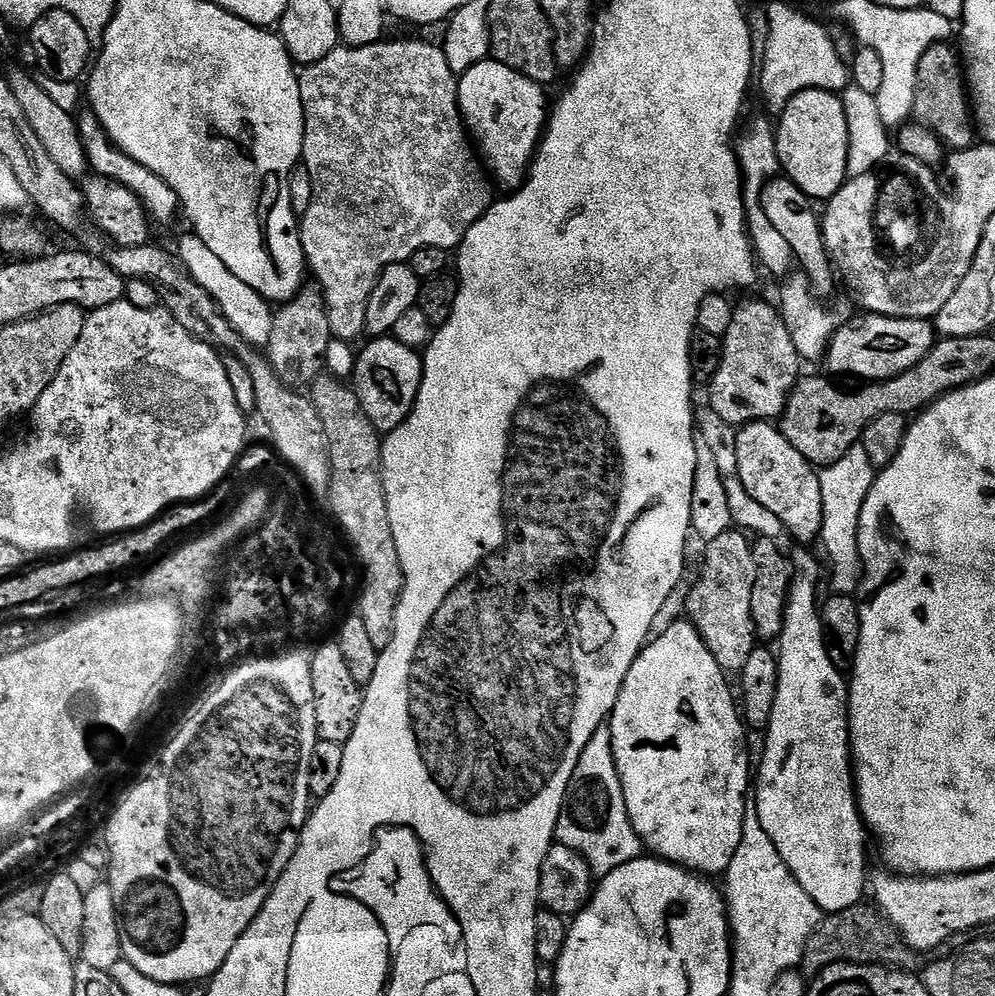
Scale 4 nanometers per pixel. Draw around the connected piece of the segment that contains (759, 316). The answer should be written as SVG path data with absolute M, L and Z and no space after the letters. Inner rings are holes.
M748 300L745 304L735 305L730 318L730 330L722 338L724 353L718 366L718 374L714 374L712 383L707 385L707 403L716 411L722 420L733 426L743 426L756 421L775 421L784 415L784 407L788 404L788 396L796 388L796 381L802 375L802 361L794 346L794 338L786 326L784 317L775 307L772 308L764 300Z

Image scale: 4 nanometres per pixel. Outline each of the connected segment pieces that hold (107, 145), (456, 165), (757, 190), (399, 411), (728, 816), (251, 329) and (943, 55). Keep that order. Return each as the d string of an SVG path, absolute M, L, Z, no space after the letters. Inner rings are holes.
M91 110L79 113L76 125L82 138L82 146L86 150L88 167L95 175L104 176L108 180L117 180L122 186L134 190L134 194L138 194L149 217L155 223L157 220L160 224L168 224L175 218L176 212L178 216L181 206L176 192L170 190L170 186L166 182L162 182L162 178L158 178L158 174L154 174L154 170L146 170L146 166L134 162L134 158L130 158L122 149L116 147Z
M385 39L361 48L341 46L326 54L322 62L307 65L299 73L300 89L302 90L302 106L304 107L304 155L303 167L307 168L312 183L310 210L299 217L302 250L307 267L316 275L315 283L324 293L324 301L328 307L330 330L333 337L345 342L353 342L365 335L366 302L386 266L403 264L411 261L412 255L423 248L459 249L460 243L466 238L470 226L486 215L494 203L492 196L493 181L470 139L468 129L460 116L460 103L456 86L457 73L450 70L446 62L446 54L439 43L427 44L424 40L390 40Z
M767 115L764 116L754 117L744 137L742 134L738 140L740 175L744 181L744 209L748 219L748 235L752 238L752 249L756 252L759 267L763 271L765 268L772 276L787 278L793 275L796 255L790 250L790 242L786 242L786 237L771 224L770 218L766 218L766 210L762 210L762 190L769 180L777 179L781 171L774 124L767 120Z
M391 335L372 338L356 356L356 366L352 370L350 377L351 387L354 389L356 397L362 402L362 410L366 410L366 418L381 434L392 432L412 412L413 406L420 393L420 383L424 377L424 361L421 353L410 346L402 346L402 342L392 339Z
M676 620L660 637L649 639L641 648L638 658L630 666L630 674L622 682L622 690L618 694L618 702L610 717L612 729L612 745L614 746L614 762L618 766L618 778L622 782L622 794L626 798L626 810L634 830L638 834L641 845L648 848L653 857L668 860L672 864L688 869L689 872L703 874L708 878L716 878L724 874L734 858L734 850L738 850L738 842L742 842L742 826L746 814L746 802L750 799L750 776L748 780L748 752L744 749L744 732L746 724L738 707L734 688L728 685L729 677L724 669L718 666L714 654L706 646L700 632L692 625L691 620Z
M194 234L187 235L181 238L180 248L178 247L179 258L186 266L186 270L192 275L194 282L198 282L198 286L202 286L202 290L206 290L206 294L210 294L210 298L214 298L214 302L220 307L222 314L230 322L230 326L234 326L236 333L249 346L257 350L263 349L270 342L274 315L273 305L269 301L263 300L254 290L250 290L250 286L246 286L246 282L242 282L242 278L230 274L229 268L222 262L222 258L218 258L218 254L214 254L214 250L210 250L210 246L206 246L206 242L202 242L202 238L198 238Z
M951 43L934 44L922 54L917 68L917 96L914 98L912 116L921 128L930 130L948 150L973 147L978 132L970 107L966 87L966 72L961 57Z

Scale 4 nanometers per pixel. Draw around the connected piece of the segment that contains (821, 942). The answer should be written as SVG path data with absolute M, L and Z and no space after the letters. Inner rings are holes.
M861 902L846 910L825 915L814 929L812 937L804 943L802 972L805 977L815 977L832 964L878 964L898 972L919 973L925 967L925 953L916 951L900 937L900 932L875 907Z

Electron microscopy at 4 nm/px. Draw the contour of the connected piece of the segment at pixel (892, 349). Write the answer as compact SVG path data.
M893 316L863 317L861 328L837 327L828 344L826 365L840 376L857 376L860 382L879 382L910 371L931 352L938 336L932 320L907 320Z

